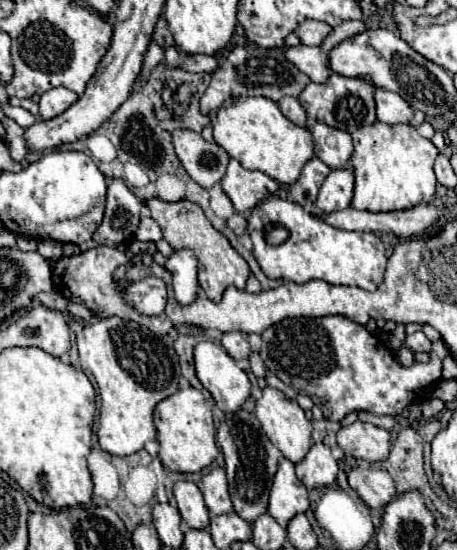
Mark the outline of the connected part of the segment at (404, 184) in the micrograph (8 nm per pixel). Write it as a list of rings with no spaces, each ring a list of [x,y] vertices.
[[[372,124],[352,132],[354,138],[354,154],[350,158],[356,186],[352,208],[368,210],[368,212],[392,212],[392,210],[408,210],[416,204],[430,202],[434,198],[436,176],[434,176],[434,160],[438,156],[438,148],[422,138],[412,124]]]

